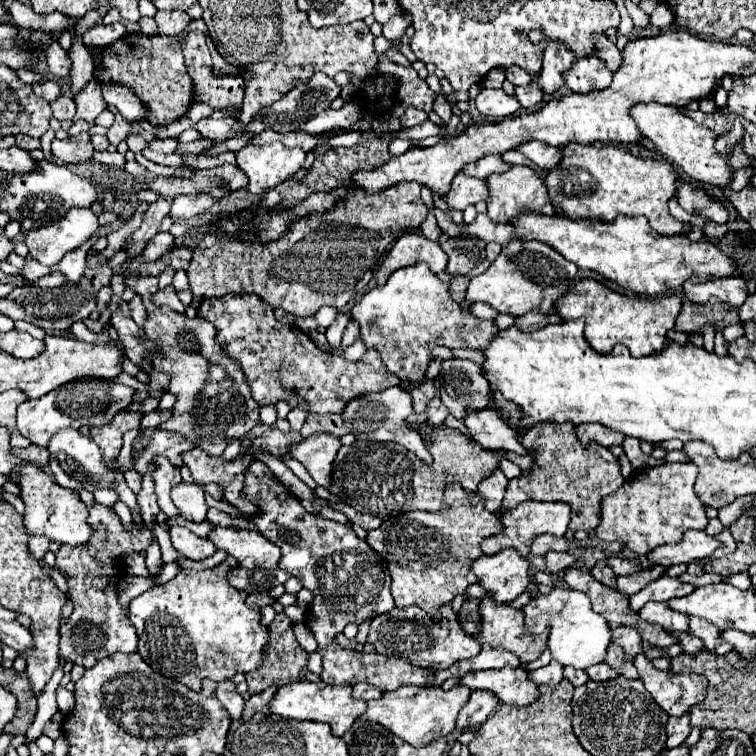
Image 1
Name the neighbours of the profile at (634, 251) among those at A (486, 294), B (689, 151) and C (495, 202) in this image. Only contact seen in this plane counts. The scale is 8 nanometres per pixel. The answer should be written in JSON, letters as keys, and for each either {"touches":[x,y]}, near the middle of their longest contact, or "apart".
{"A":{"touches":[553,248]},"B":"apart","C":{"touches":[531,212]}}

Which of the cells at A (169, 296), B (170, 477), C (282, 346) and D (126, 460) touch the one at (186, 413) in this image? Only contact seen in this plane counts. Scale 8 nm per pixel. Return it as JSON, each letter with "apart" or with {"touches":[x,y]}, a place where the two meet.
{"A":{"touches":[164,305]},"B":"apart","C":{"touches":[230,358]},"D":{"touches":[179,434]}}

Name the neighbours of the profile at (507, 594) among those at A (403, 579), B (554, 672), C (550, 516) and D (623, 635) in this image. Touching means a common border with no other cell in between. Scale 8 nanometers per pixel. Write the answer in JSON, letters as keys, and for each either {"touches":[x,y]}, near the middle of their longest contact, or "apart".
{"A":{"touches":[472,570]},"B":"apart","C":{"touches":[506,548]},"D":"apart"}

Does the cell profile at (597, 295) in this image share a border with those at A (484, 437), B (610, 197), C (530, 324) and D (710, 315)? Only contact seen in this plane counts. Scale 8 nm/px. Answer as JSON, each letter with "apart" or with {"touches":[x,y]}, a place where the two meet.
{"A":"apart","B":"apart","C":{"touches":[559,315]},"D":{"touches":[678,314]}}

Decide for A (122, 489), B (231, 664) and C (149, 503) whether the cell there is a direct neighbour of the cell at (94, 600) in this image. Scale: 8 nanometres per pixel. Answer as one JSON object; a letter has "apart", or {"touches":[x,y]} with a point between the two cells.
{"A":{"touches":[138,526]},"B":{"touches":[134,629]},"C":{"touches":[147,525]}}

